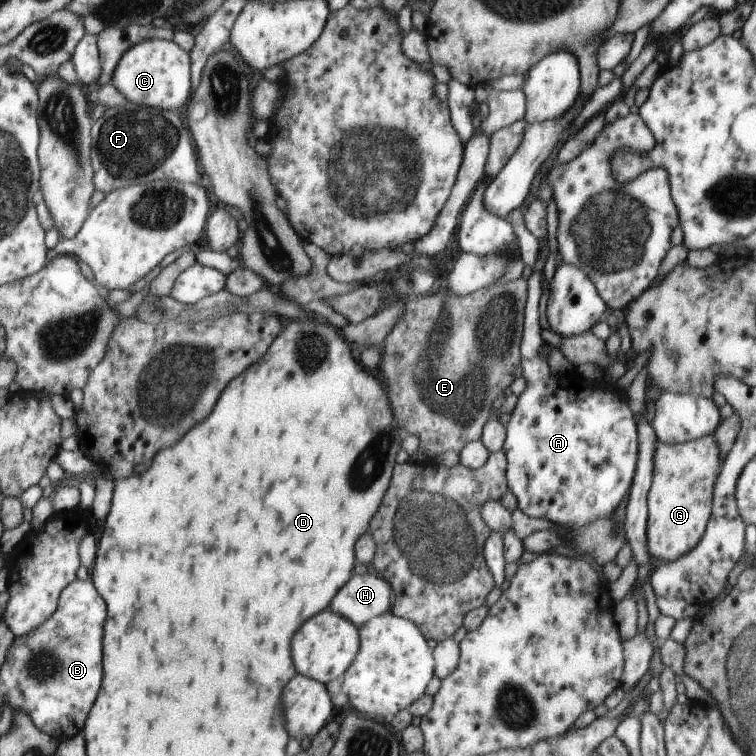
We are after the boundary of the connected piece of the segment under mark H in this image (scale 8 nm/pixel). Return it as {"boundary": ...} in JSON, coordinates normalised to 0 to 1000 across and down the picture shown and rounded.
{"boundary":[[[488,753],[484,759],[467,761],[455,778],[439,791],[437,807],[451,812],[472,829],[517,807],[519,778],[501,758]]]}

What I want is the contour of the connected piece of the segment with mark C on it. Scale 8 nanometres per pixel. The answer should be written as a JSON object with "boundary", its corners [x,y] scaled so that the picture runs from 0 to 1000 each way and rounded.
{"boundary":[[[196,52],[167,66],[159,85],[148,98],[147,111],[157,119],[175,138],[234,147],[241,143],[251,124],[253,110],[251,73],[230,54],[218,52]]]}

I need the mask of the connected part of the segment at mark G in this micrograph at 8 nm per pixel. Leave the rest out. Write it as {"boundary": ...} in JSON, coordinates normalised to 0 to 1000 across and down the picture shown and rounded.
{"boundary":[[[944,574],[897,587],[868,582],[865,627],[854,659],[854,714],[857,730],[868,745],[892,743],[913,731],[926,717],[939,688],[944,644],[955,612]]]}

